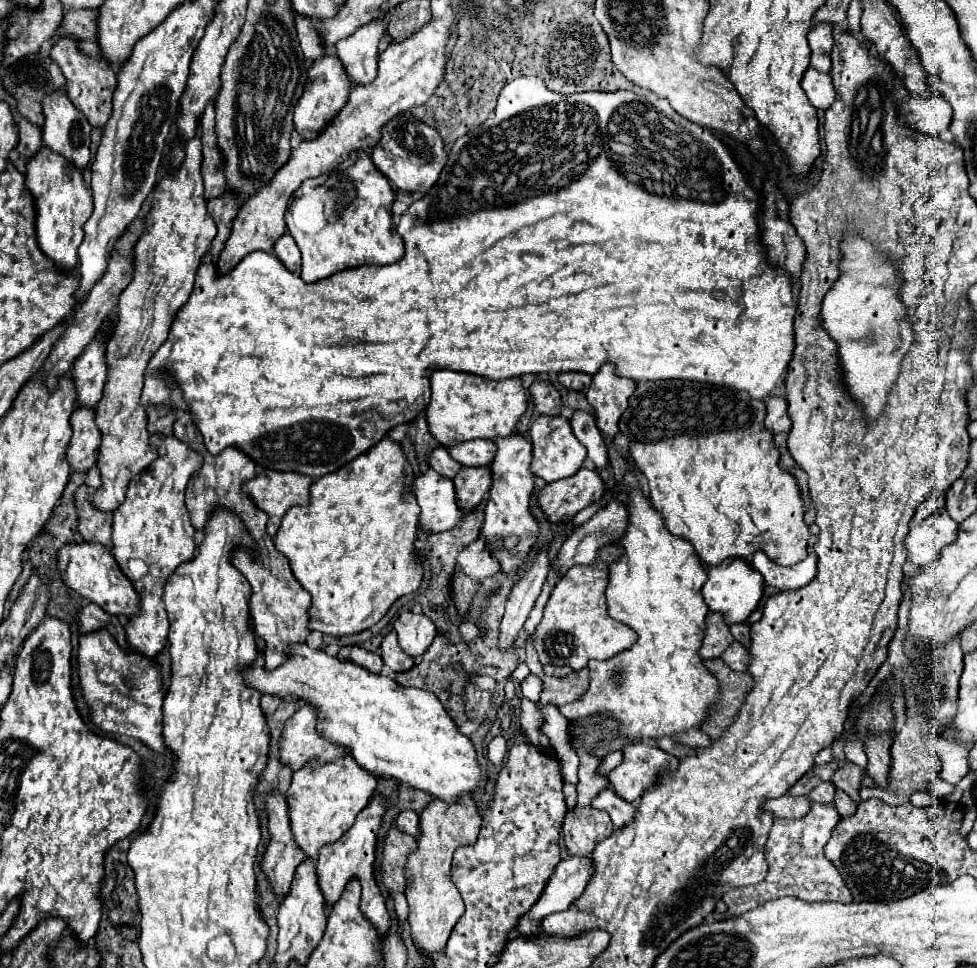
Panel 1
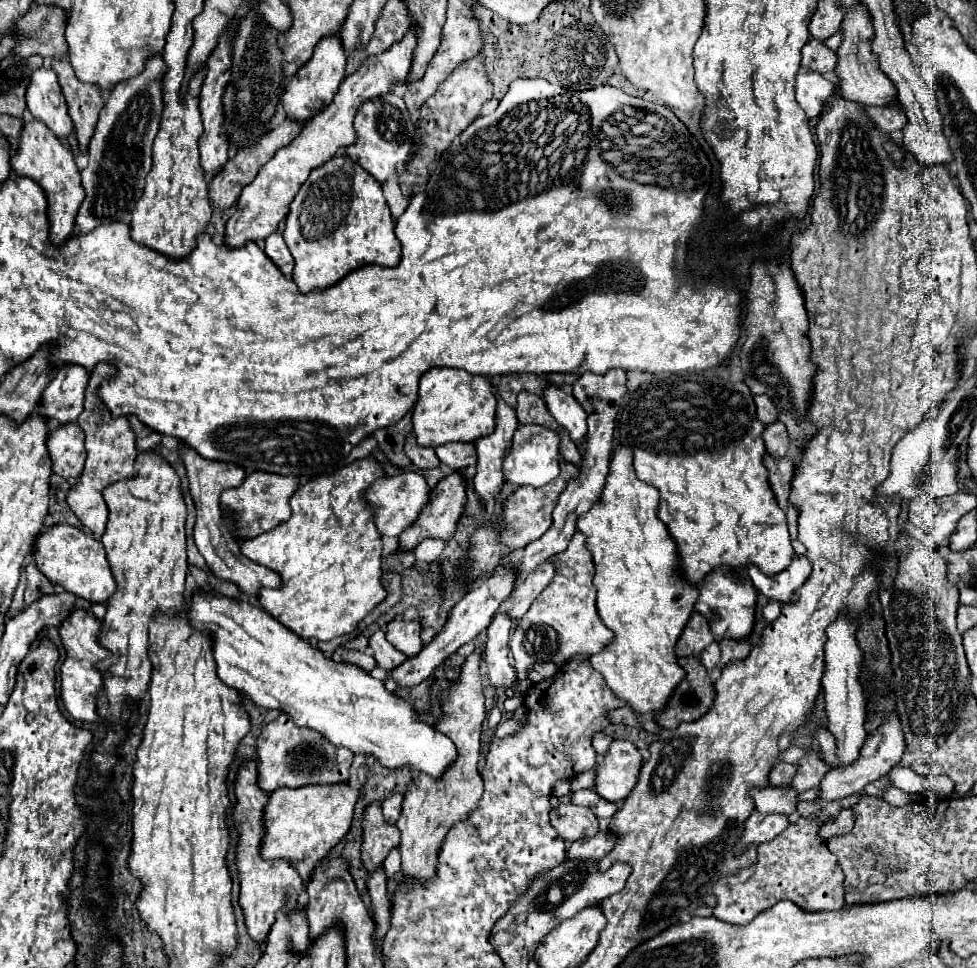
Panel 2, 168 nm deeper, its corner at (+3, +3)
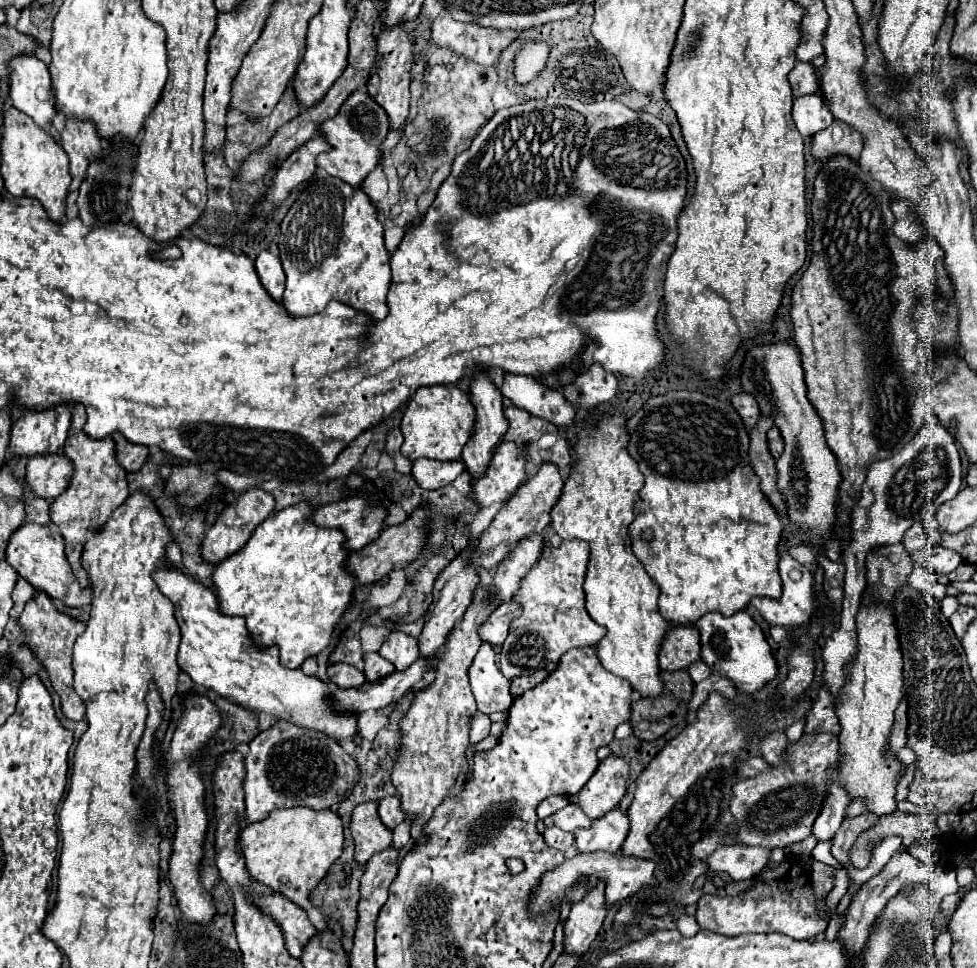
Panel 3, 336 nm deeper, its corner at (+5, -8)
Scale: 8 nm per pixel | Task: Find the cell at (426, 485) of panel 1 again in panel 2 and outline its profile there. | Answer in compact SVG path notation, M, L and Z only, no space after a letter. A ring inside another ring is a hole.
M400 473L396 477L384 477L376 479L368 489L366 489L366 501L374 509L374 521L376 529L380 529L383 544L383 558L387 558L395 553L398 548L399 535L408 529L420 515L420 511L426 507L430 497L430 487L426 485L424 477L418 473Z

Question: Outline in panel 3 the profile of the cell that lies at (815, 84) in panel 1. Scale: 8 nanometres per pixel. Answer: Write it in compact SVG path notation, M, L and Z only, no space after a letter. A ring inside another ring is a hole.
M820 92L796 98L794 108L792 108L792 118L804 138L810 138L816 132L828 128L834 120L834 116Z

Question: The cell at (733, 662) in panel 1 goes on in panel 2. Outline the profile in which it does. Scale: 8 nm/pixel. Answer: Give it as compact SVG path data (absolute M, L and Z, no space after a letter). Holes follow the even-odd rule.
M716 641L710 643L710 645L704 649L704 653L700 653L700 661L704 663L704 667L706 667L708 671L712 671L712 669L716 667L716 663L720 661L720 647L718 647Z

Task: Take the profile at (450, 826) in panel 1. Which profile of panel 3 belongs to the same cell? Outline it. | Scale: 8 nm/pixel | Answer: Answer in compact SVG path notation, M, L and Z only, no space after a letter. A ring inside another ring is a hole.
M482 570L472 606L448 636L446 650L442 652L442 660L436 668L436 680L430 684L430 688L416 694L414 704L400 722L402 748L400 758L396 760L396 766L392 770L392 784L400 794L406 820L412 820L410 836L414 844L424 844L426 840L430 840L424 832L426 822L432 818L438 804L442 804L446 798L458 796L466 784L466 774L470 770L466 760L466 750L470 746L468 732L472 716L476 714L476 700L470 690L468 668L478 648L482 646L478 628L494 610L490 608L490 604L486 604L486 588L490 588L490 580L490 572Z

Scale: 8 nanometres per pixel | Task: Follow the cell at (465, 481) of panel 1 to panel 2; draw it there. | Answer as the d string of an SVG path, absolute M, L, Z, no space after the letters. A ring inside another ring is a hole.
M450 473L446 475L430 493L428 499L428 509L424 509L420 513L420 521L416 521L416 525L412 525L412 529L406 529L400 535L398 541L398 551L412 551L418 543L422 543L424 539L442 539L448 541L454 537L456 531L456 523L464 511L464 503L466 503L466 493L464 493L466 485L464 485L464 477L460 473Z

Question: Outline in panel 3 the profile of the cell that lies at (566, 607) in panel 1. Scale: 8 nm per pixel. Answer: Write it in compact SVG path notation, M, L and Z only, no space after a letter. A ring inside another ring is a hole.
M562 540L558 548L552 548L548 558L540 558L528 576L520 584L514 600L522 602L522 616L512 620L510 634L500 648L500 672L506 678L534 674L552 662L558 662L562 654L572 648L586 648L598 644L606 630L596 624L586 612L584 580L590 560L590 548L586 542Z

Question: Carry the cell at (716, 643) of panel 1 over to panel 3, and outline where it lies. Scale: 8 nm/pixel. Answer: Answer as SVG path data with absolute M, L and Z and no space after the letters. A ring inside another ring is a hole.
M672 626L660 650L662 670L682 670L700 658L700 634L694 626Z

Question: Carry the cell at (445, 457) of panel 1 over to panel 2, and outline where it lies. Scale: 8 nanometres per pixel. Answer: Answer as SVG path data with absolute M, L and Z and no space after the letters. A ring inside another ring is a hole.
M410 433L404 441L404 453L408 455L408 459L412 461L412 465L416 465L418 469L432 469L432 467L438 467L440 461L438 457L434 455L434 449L430 447L420 447L414 439L414 435Z

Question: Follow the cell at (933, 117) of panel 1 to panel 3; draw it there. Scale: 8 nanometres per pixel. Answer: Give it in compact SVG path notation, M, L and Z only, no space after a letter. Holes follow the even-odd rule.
M834 120L828 128L814 136L812 156L826 162L830 156L846 154L850 158L858 158L864 150L864 136L858 134L842 120Z

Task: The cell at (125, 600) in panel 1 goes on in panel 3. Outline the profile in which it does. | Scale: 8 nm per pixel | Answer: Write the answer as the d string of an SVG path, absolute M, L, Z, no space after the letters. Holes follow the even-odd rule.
M26 522L10 538L10 544L6 548L6 560L22 578L26 578L34 588L44 590L50 598L60 600L60 602L64 602L66 606L72 606L72 608L90 606L92 596L94 596L92 586L86 586L86 588L80 586L80 582L76 580L76 576L72 572L72 566L66 558L64 546L66 544L64 544L64 538L58 534L58 528L38 526L38 524Z

